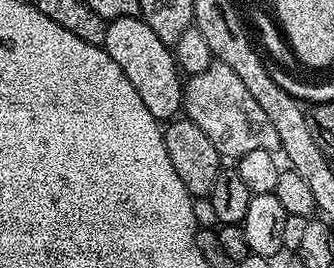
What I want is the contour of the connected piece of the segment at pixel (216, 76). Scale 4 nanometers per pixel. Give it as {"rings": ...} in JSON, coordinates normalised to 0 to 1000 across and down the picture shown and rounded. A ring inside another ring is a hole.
{"rings":[[[647,224],[551,310],[548,425],[620,493],[620,522],[632,522],[632,537],[644,537],[650,563],[677,593],[725,590],[740,567],[763,567],[763,552],[826,563],[841,541],[823,463],[799,448],[799,418],[775,403],[763,358],[740,343],[728,299],[704,284],[689,246]]]}

